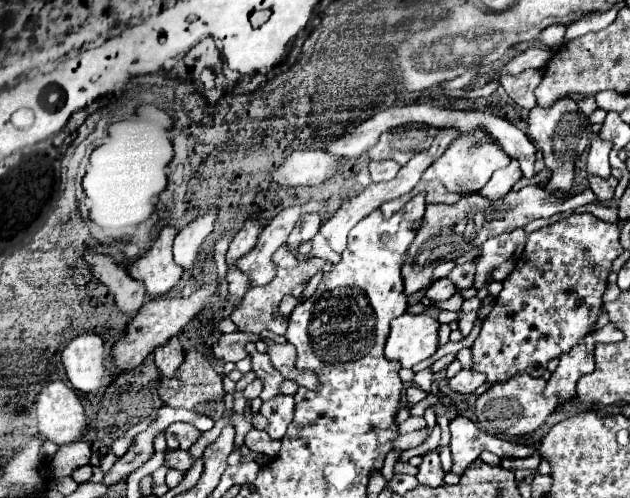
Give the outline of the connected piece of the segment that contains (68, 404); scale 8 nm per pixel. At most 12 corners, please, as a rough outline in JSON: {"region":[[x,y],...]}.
{"region":[[64,382],[36,398],[38,430],[56,444],[86,430],[84,406]]}

